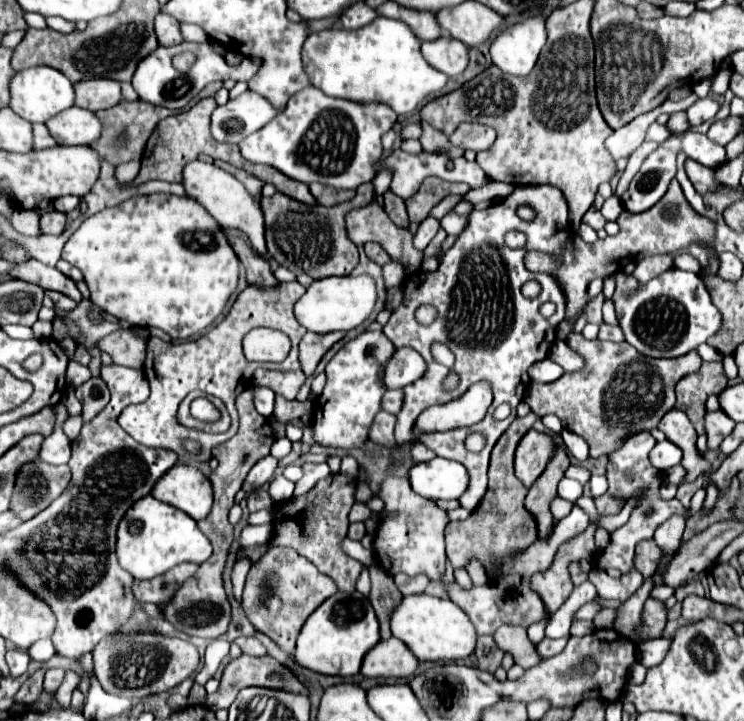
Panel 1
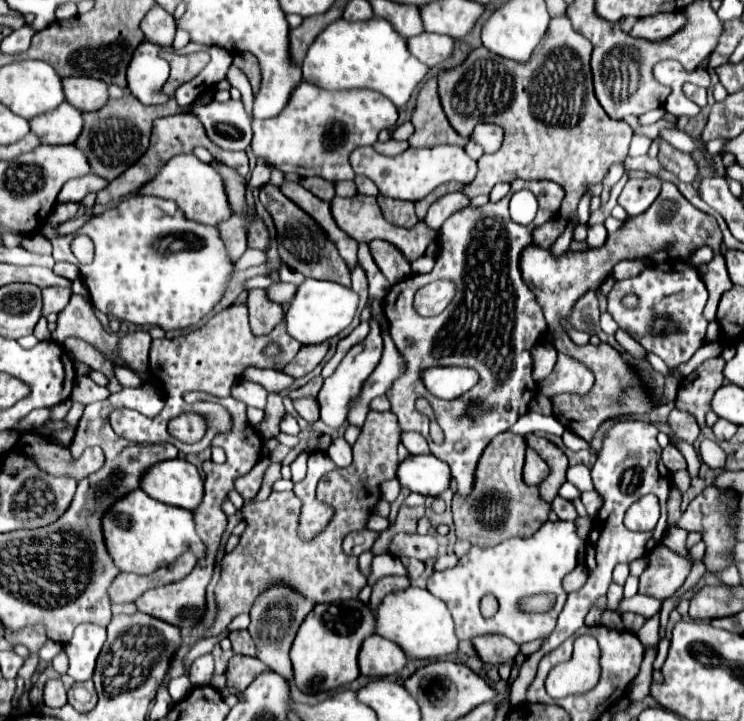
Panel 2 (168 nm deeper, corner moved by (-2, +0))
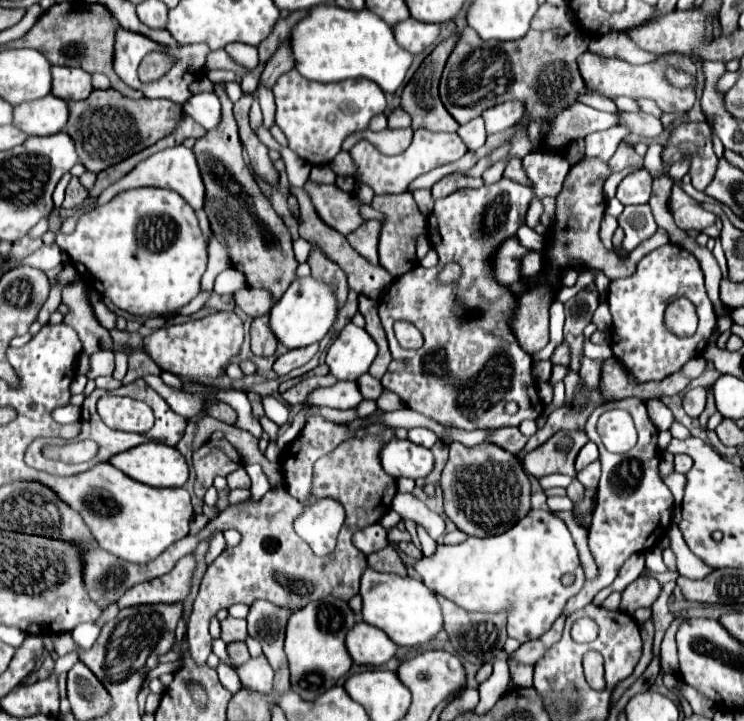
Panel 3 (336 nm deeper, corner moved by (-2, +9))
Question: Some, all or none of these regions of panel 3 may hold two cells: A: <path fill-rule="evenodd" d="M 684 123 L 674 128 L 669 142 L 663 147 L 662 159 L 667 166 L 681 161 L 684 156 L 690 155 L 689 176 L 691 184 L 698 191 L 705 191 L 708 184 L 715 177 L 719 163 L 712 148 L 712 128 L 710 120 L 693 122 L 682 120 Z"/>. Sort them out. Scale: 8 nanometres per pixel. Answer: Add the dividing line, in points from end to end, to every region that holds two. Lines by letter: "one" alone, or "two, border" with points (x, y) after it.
A: one

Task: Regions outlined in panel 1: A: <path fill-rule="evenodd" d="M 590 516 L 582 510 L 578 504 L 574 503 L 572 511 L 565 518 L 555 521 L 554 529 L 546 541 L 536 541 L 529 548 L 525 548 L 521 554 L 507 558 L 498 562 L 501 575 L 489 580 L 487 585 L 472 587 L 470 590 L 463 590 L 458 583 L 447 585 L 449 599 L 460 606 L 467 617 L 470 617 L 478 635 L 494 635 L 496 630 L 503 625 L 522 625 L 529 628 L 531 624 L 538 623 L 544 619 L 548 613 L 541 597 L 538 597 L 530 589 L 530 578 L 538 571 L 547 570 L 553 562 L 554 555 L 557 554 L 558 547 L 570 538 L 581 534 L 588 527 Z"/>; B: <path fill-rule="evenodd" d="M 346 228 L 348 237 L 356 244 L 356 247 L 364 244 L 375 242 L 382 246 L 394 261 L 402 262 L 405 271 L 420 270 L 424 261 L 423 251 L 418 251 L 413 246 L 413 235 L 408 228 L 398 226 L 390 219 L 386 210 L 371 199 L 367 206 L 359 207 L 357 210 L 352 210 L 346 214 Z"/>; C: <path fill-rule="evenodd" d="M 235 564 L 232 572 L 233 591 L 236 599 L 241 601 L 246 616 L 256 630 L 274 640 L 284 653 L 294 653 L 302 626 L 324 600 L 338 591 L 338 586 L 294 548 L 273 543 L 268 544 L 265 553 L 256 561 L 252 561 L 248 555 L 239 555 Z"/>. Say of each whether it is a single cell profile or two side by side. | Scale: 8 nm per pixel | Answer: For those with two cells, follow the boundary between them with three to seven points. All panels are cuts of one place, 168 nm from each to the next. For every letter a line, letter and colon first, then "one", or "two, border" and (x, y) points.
A: one
B: one
C: two, border (253, 561), (245, 577), (240, 594), (241, 600)

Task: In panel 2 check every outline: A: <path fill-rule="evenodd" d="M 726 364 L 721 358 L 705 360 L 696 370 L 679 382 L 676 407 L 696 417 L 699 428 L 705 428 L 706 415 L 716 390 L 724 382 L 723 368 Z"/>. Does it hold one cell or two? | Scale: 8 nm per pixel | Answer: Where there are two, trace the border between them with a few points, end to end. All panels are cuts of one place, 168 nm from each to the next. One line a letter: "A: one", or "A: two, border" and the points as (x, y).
A: one

